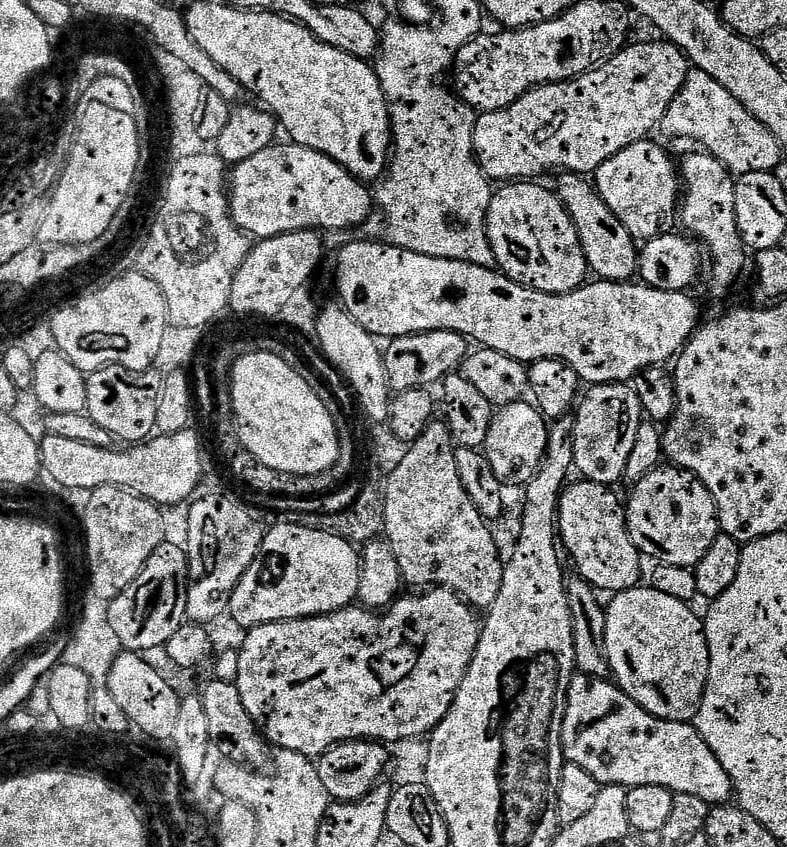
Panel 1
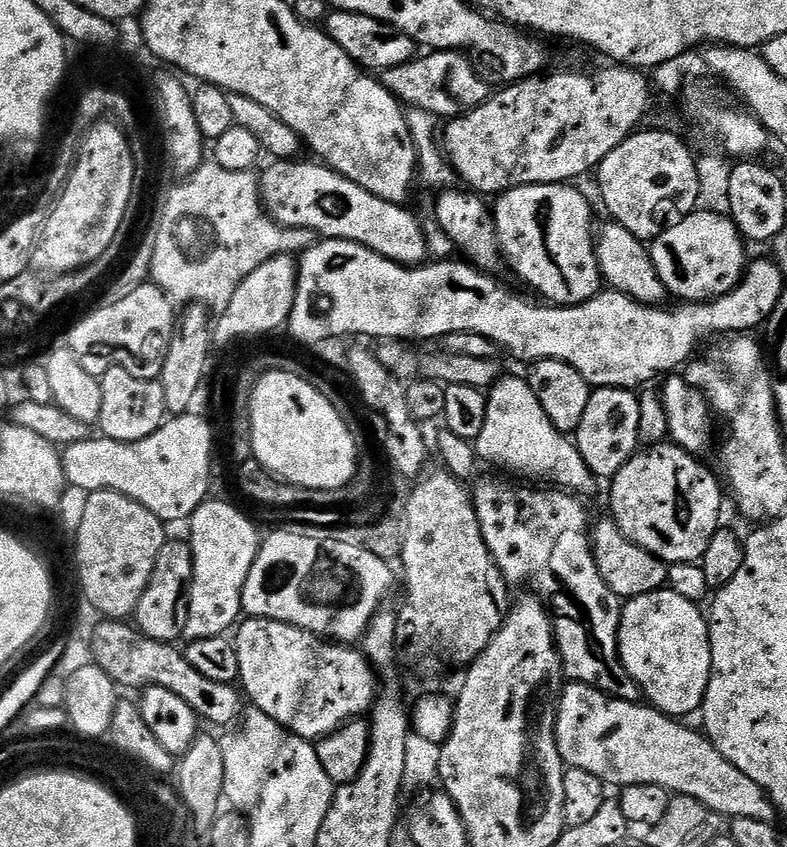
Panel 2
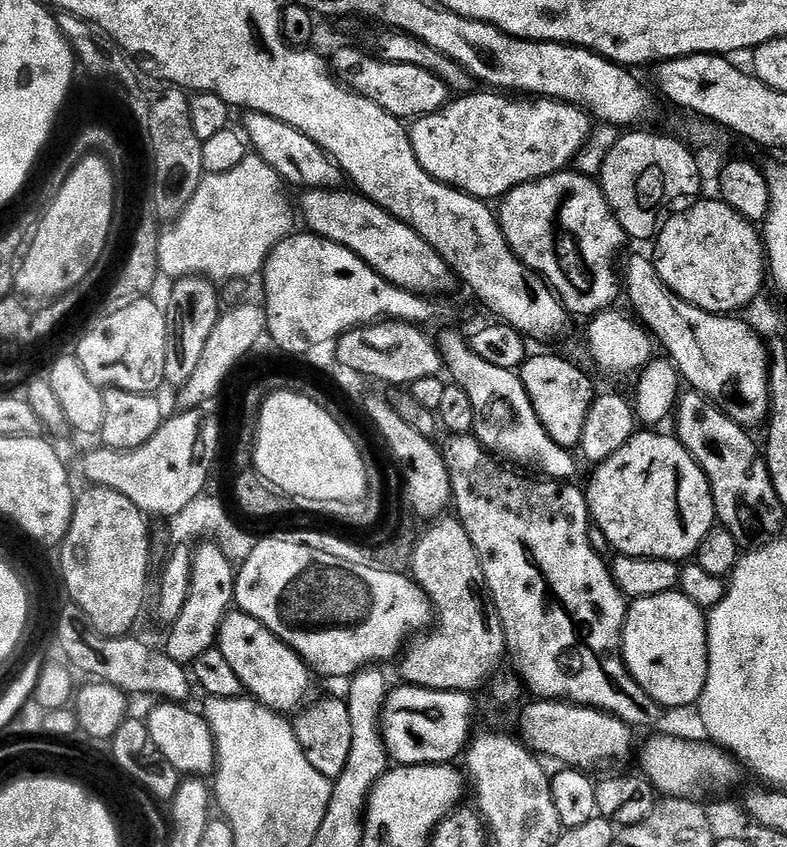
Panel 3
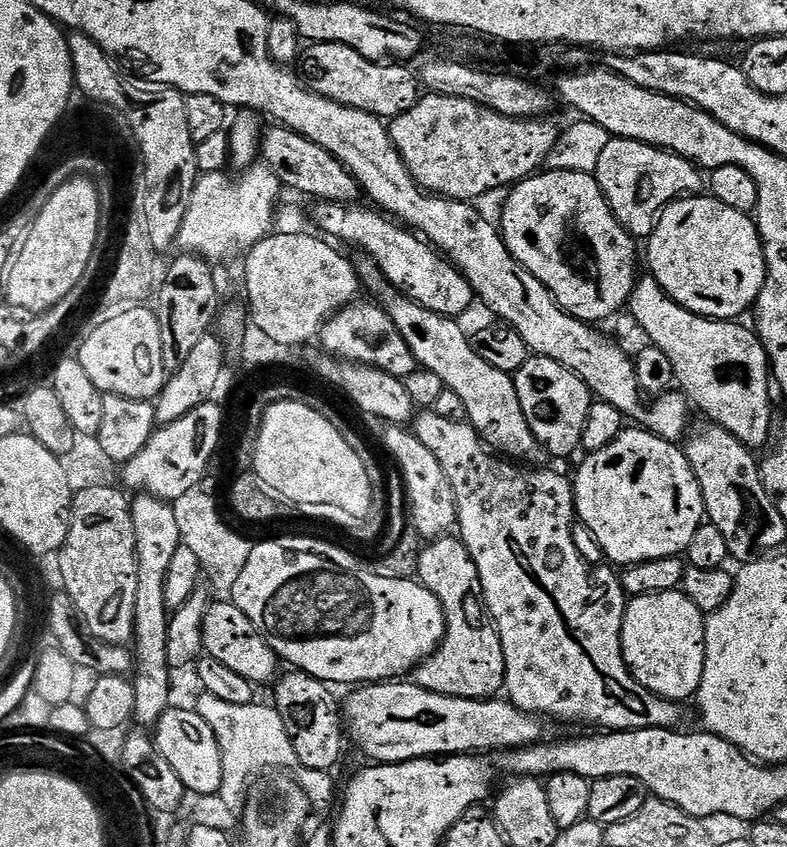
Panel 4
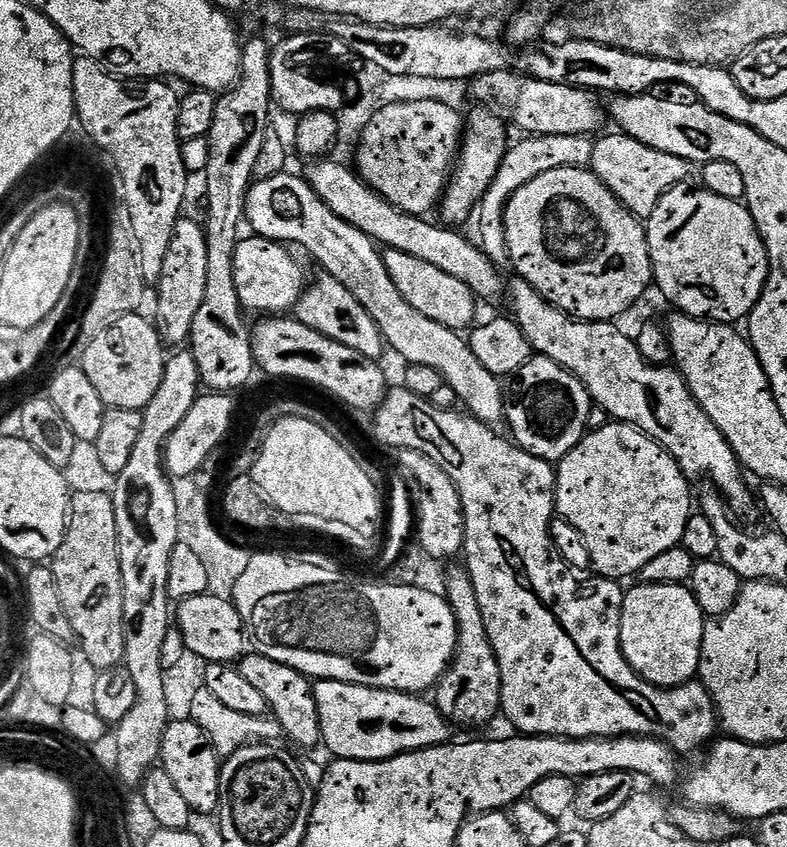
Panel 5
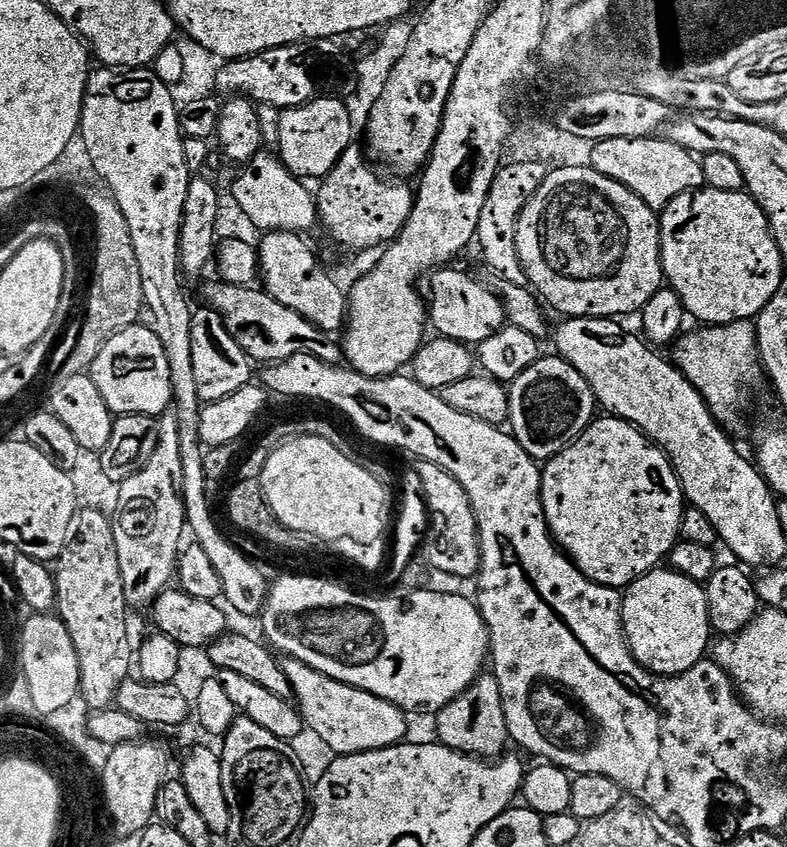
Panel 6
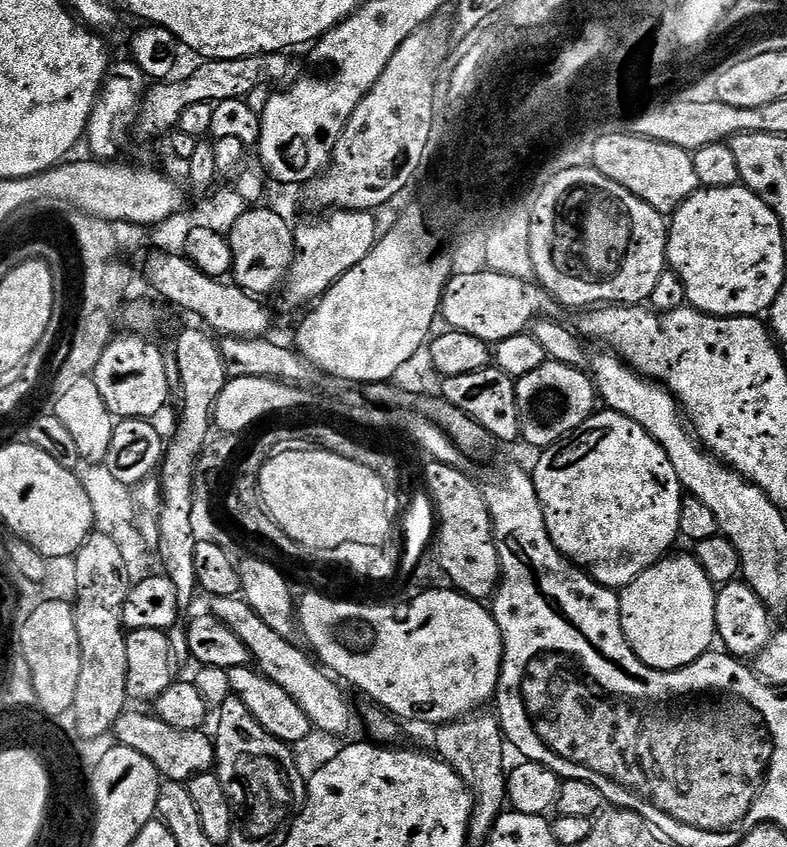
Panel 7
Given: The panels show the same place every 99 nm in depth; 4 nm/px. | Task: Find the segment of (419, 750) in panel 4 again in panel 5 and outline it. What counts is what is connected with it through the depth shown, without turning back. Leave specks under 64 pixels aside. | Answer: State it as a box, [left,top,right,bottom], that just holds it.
[315,680,449,760]

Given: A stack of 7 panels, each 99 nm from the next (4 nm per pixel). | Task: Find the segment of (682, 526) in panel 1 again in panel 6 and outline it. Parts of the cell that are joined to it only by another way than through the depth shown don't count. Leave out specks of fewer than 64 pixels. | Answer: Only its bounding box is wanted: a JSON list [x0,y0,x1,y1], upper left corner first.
[540,414,686,590]

